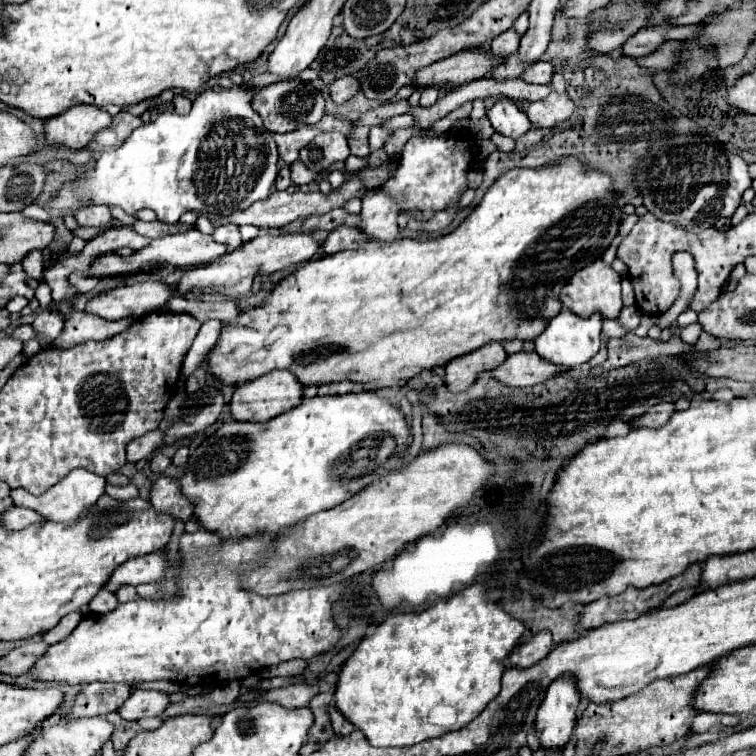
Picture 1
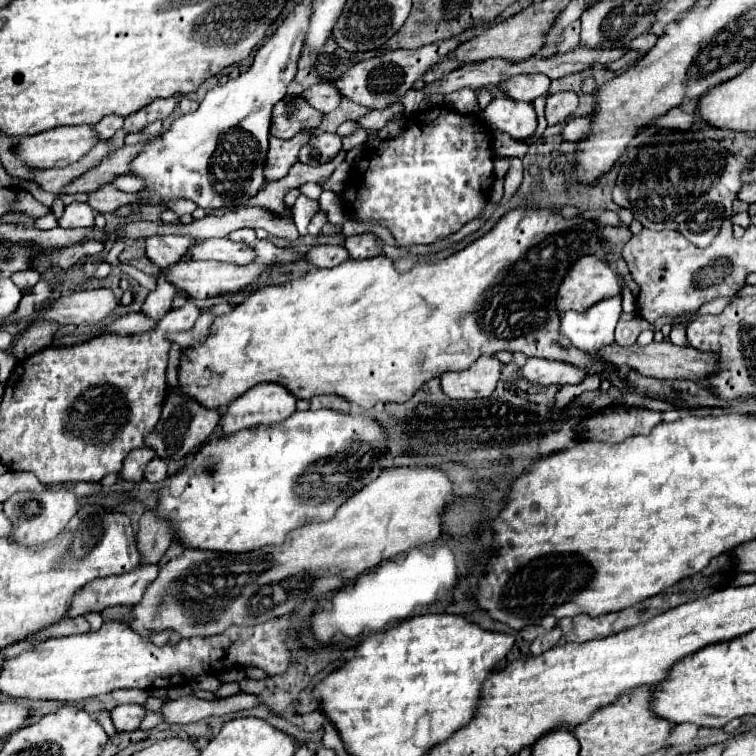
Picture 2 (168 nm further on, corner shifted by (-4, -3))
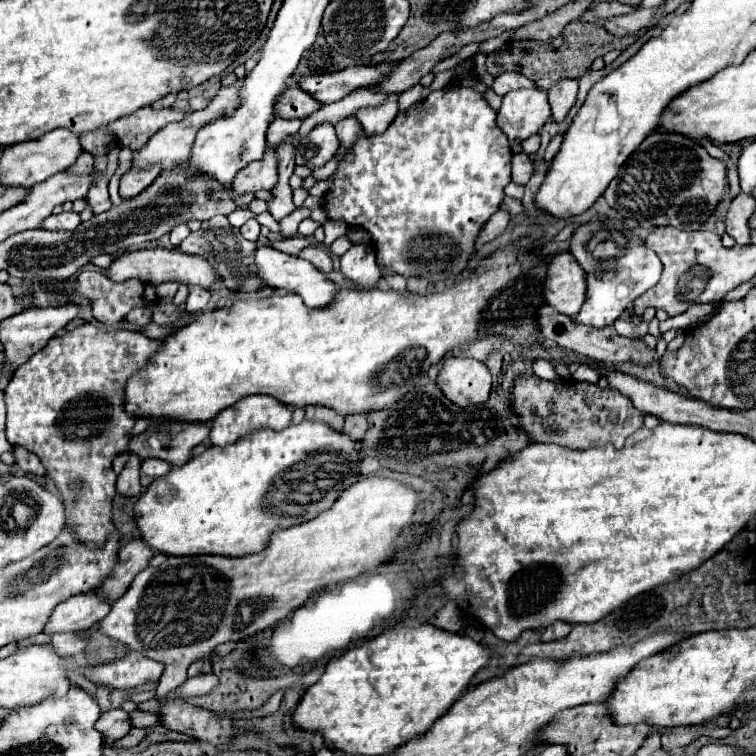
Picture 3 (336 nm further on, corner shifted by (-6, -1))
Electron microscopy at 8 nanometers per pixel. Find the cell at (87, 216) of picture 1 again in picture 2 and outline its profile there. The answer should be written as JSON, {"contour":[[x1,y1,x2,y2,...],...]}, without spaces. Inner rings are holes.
{"contour":[[71,203,65,207,63,217,59,219,59,227,75,229,75,227,93,227,95,211,87,203]]}

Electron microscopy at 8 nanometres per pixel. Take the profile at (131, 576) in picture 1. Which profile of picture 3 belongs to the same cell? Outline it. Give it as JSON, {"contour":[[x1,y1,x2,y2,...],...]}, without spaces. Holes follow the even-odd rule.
{"contour":[[93,591,75,595,55,607,43,633,55,635,55,633,83,631,99,623,103,617,107,617,107,613,109,613,109,603,105,603]]}

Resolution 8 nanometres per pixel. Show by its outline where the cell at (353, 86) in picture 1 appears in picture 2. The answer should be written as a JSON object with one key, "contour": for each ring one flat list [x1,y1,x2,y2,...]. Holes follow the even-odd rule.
{"contour":[[319,83,307,91,303,91,303,97,321,113,331,113,339,103,345,99,339,89,333,83]]}

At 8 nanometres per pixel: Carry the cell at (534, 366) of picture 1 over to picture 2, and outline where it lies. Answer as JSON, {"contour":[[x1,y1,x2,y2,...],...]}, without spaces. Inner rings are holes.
{"contour":[[527,357,527,363,521,367,523,379,537,385,577,385,589,373,577,371,575,365,565,361,553,361,543,357]]}

